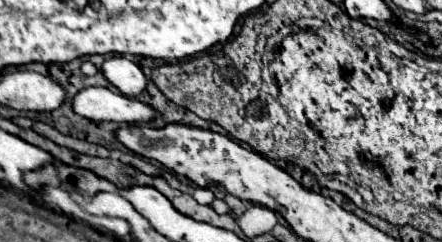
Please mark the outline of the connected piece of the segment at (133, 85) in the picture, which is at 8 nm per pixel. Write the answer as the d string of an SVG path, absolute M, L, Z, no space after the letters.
M109 57L101 65L101 73L113 87L117 87L127 97L137 97L147 85L143 71L125 57Z

